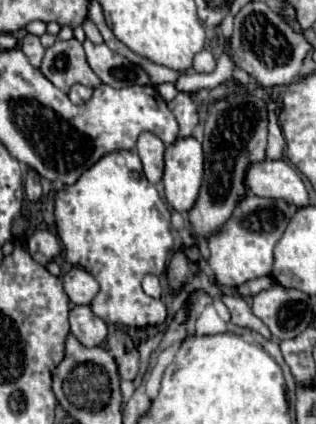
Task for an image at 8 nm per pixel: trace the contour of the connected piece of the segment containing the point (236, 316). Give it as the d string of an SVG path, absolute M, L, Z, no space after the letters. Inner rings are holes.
M221 296L221 300L223 300L223 304L229 308L229 312L231 312L231 322L233 322L233 324L251 328L251 330L259 332L261 336L271 338L269 328L251 312L249 304L247 304L241 296Z

